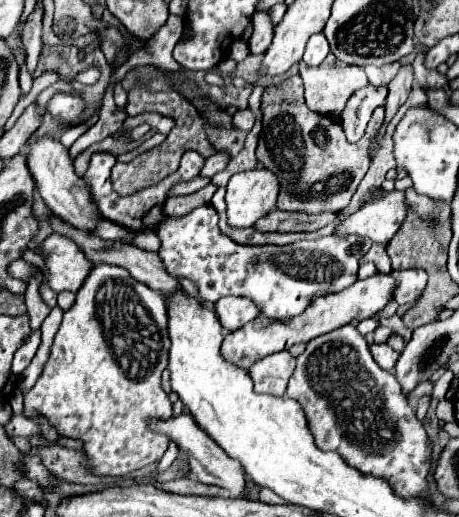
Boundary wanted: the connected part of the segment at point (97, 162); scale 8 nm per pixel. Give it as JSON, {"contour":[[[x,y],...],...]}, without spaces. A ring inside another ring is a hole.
{"contour":[[[185,151],[179,169],[169,177],[169,183],[153,187],[151,199],[129,199],[115,193],[111,185],[111,167],[117,163],[113,153],[93,153],[85,183],[99,213],[125,229],[139,233],[149,229],[161,239],[159,257],[165,271],[175,279],[189,279],[199,287],[199,299],[215,303],[225,295],[249,297],[261,315],[269,319],[289,319],[305,311],[311,299],[327,293],[343,291],[357,281],[359,257],[371,247],[367,239],[329,235],[315,241],[297,241],[291,245],[241,245],[219,229],[219,215],[215,207],[203,205],[185,217],[165,213],[165,203],[173,185],[191,181],[205,165],[205,157],[197,151]]]}

